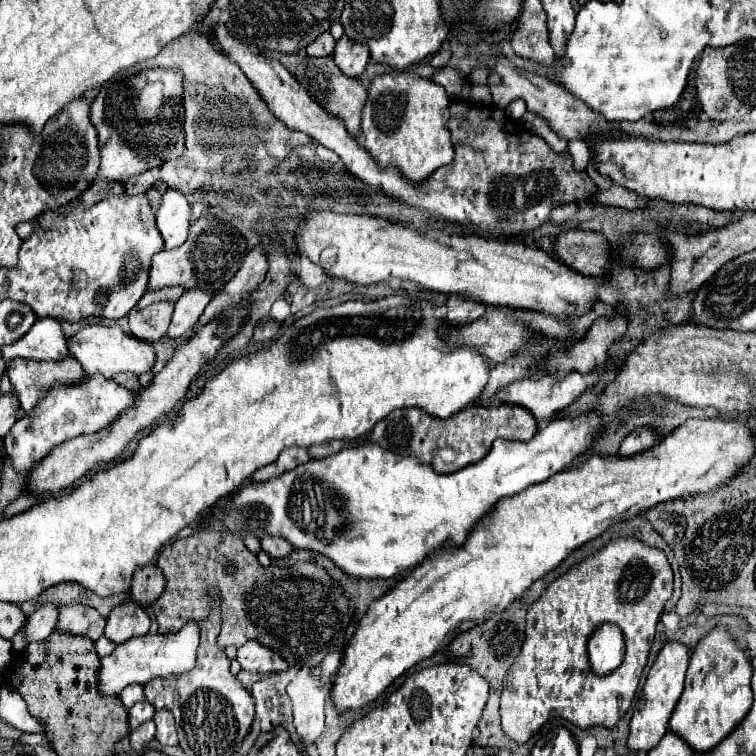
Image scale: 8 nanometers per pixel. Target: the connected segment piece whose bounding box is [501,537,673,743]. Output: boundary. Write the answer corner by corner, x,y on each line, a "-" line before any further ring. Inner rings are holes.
633,537
609,541
601,551
585,557
565,575
555,579
527,611
527,637
505,677
505,687
501,693
501,729
505,735
515,743
527,743
527,739
535,735
551,717
563,717
581,729
595,725
615,727
615,723
631,707
641,673
647,665
657,621
671,593
673,571
665,553
661,549
643,545
-
601,623
617,623
627,643
627,653
621,667
605,677
599,677
591,671
587,657
587,641

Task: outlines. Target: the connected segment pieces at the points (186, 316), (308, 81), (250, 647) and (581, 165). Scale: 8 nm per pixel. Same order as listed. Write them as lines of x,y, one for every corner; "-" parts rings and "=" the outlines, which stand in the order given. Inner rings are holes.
201,289
185,291
175,303
175,313
173,313
167,335
173,339
187,335
195,327
199,317
203,315
209,301
211,301
211,295
207,291
201,291
=
305,57
305,61
301,61
295,69
295,79
307,89
307,93
311,93
311,97
315,97
315,101
323,103
323,107
341,117
345,121
347,131
357,137
359,135
359,121
361,121
361,109
363,109
363,101
367,99
367,91
361,87
361,83
357,79
345,77
343,73
339,73
335,61
331,57
=
247,641
237,651
237,661
245,671
251,673
271,673
271,671
287,671
287,661
275,653
273,649
267,649
259,641
=
574,139
569,141
569,153
575,161
575,169
585,169
589,161
589,148
585,141

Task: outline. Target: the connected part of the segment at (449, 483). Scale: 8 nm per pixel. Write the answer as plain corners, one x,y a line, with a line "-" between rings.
583,413
575,419
551,419
549,425
535,433
529,441
495,441
489,457
479,461
479,465
469,465
459,473
439,475
427,463
415,461
413,457
399,457
395,453
383,451
377,445
363,445
355,449
343,449
325,459
311,459
303,465
297,465
291,471
285,471
279,477
269,481
247,481
235,493
223,497
217,505
203,513
203,523
199,527
185,527
179,533
181,537
201,535
207,531
215,533
231,533
241,539
247,535
255,535
263,539
265,535
283,537
295,549
309,549
329,557
343,573
353,579
387,579
409,567
417,567
429,553
437,551
451,541
453,545
461,545
467,533
483,519
493,505
509,495
515,495
529,485
541,483
571,465
571,461
587,451
593,443
593,433
601,427
601,413

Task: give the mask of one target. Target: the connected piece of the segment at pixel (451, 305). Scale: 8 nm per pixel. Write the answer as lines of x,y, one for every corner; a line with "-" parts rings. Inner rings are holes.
451,295
447,301
447,321
451,325
467,325
485,313
485,305

